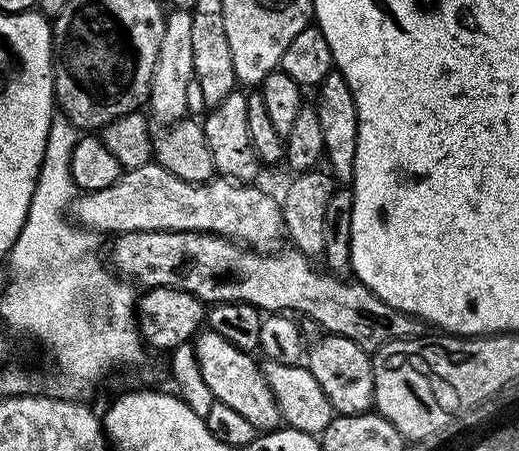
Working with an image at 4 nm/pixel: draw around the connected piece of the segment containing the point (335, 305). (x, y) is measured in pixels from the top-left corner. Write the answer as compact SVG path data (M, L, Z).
M131 231L125 235L115 236L114 243L116 248L112 251L111 266L125 280L136 285L141 283L141 288L144 289L177 287L198 297L205 305L249 303L251 307L259 307L264 313L301 311L321 327L321 332L346 337L369 353L375 353L382 345L395 339L411 339L421 334L422 323L416 316L394 309L359 281L345 281L319 266L312 267L313 262L309 256L303 255L291 245L275 253L265 253L254 251L250 247L224 238L223 235L211 235L205 231Z

